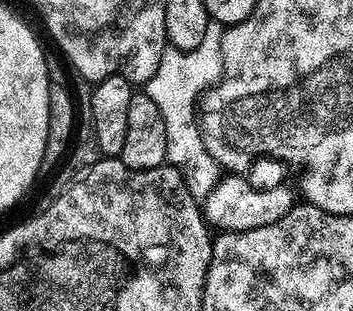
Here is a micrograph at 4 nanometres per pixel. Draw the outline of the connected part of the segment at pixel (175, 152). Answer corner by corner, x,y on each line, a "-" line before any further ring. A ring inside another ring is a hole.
212,22
204,34
204,42
200,42
196,50
181,52
179,48
168,46
160,58
160,66
156,66
156,74
152,74
152,78
144,85
148,98
152,98
152,102
156,102
160,109
160,114
164,114
164,130
168,130
167,161
173,167
185,170
186,182
194,190
198,190
201,184
203,189
213,188
220,176
214,159
204,146
202,131
198,129
196,101
207,86
222,79
223,31
223,25

